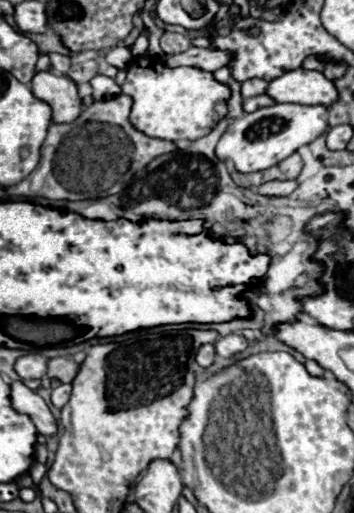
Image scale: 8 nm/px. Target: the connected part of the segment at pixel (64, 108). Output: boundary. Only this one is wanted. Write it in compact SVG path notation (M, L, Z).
M42 71L32 79L30 89L38 99L50 105L54 123L72 123L72 119L76 119L76 115L82 111L78 89L66 75Z

